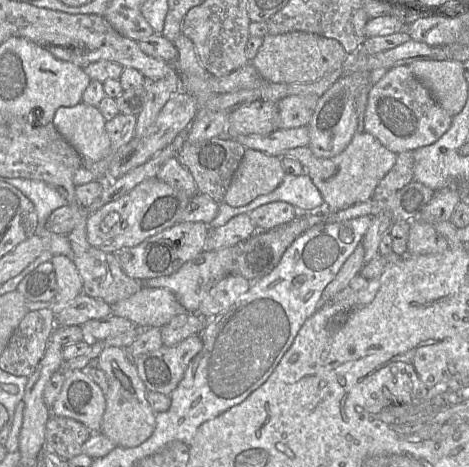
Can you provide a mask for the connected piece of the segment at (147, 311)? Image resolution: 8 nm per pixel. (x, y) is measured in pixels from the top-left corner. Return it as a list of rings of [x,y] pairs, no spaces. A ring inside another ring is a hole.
[[[142,287],[137,293],[111,305],[112,314],[130,320],[142,330],[161,328],[183,311],[173,292]]]

